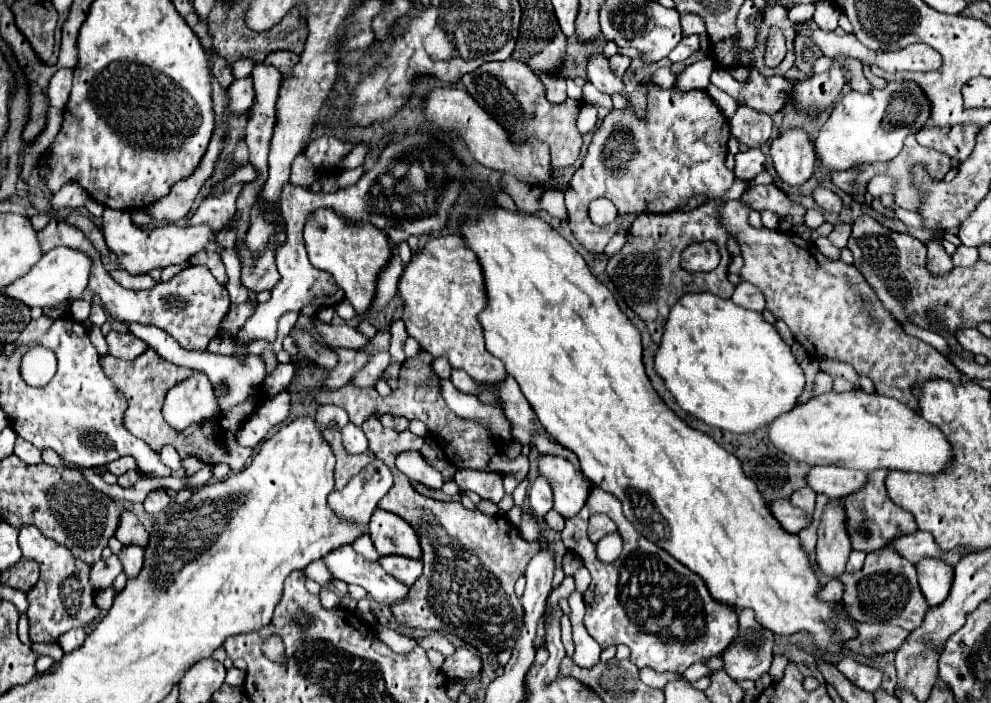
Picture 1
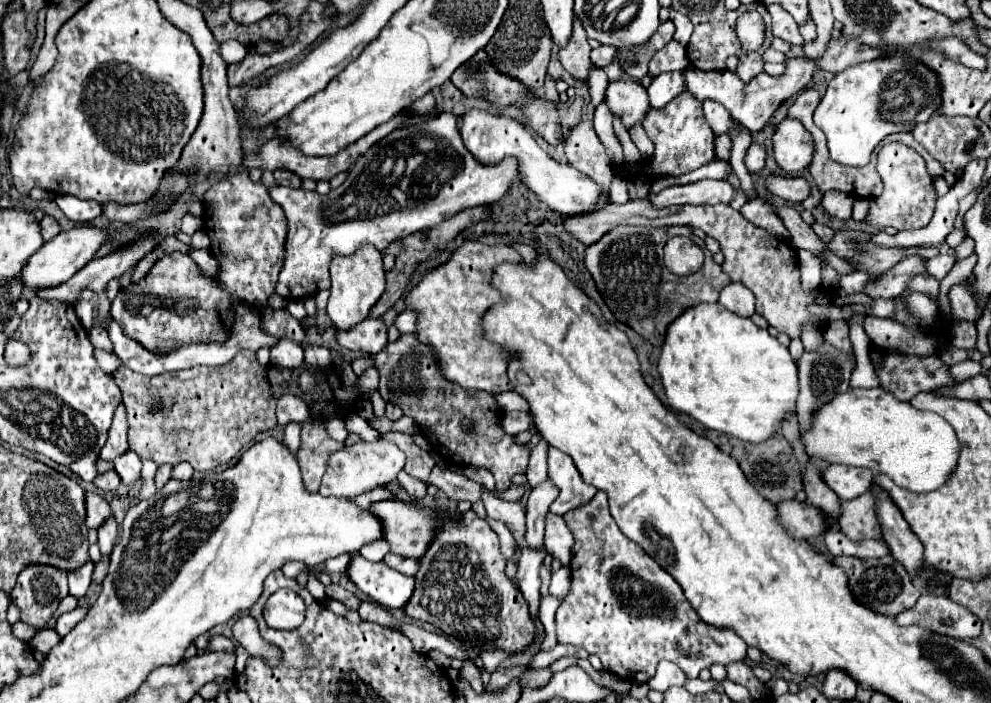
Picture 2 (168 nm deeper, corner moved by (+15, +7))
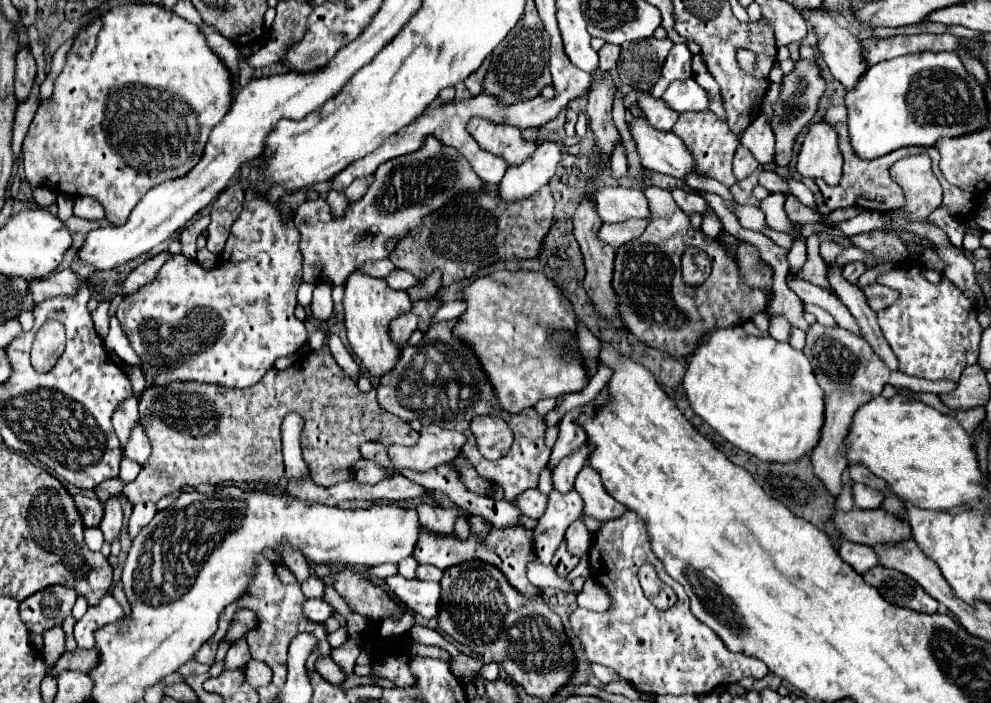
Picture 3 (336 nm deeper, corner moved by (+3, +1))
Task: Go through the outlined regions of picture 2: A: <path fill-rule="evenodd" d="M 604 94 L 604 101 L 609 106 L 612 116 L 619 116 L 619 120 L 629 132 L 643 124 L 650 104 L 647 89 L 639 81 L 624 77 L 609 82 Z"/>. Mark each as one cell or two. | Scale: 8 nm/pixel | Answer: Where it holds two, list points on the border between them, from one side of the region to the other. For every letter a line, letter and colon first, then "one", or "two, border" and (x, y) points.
A: one

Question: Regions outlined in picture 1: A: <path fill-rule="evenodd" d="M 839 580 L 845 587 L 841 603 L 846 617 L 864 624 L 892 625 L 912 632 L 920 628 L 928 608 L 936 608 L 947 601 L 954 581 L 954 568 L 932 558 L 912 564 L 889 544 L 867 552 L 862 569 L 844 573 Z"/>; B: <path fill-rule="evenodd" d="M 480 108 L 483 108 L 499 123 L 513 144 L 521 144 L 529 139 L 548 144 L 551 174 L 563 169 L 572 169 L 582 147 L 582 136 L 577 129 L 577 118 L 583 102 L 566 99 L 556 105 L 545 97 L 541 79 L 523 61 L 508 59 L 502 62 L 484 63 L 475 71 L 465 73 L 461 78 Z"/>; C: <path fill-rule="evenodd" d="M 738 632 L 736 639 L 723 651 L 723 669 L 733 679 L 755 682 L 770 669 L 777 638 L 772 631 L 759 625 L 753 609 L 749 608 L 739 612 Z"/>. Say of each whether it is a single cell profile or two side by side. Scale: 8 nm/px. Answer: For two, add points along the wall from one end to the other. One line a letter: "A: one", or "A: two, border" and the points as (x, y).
A: two, border (915, 564), (916, 580), (928, 607)
B: one
C: one

